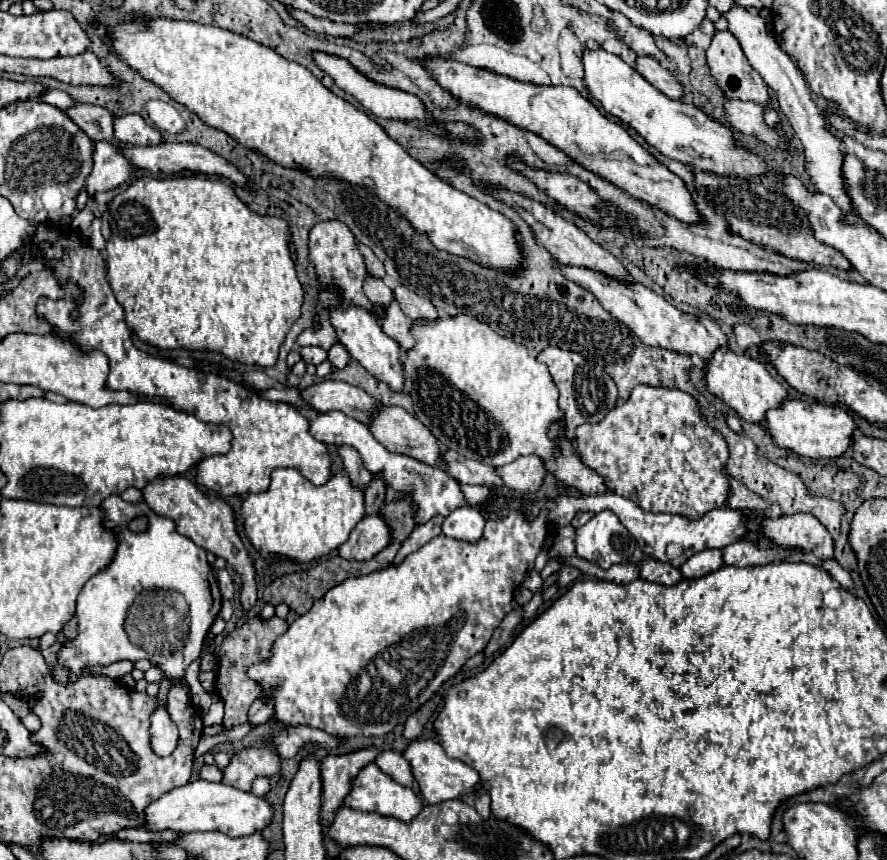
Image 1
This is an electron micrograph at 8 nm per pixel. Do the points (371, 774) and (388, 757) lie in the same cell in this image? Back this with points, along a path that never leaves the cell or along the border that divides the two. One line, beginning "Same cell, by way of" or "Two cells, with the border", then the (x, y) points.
Two cells, with the border (375, 761), (375, 764), (385, 774), (391, 776), (397, 784), (402, 784), (407, 788), (412, 787)

